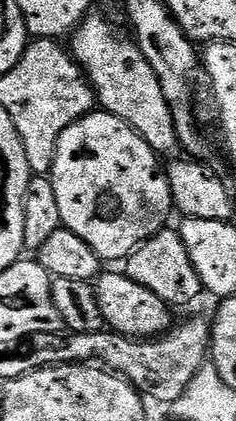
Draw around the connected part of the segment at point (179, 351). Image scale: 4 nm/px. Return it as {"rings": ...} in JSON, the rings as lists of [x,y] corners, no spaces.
{"rings":[[[187,319],[183,324],[172,326],[162,335],[150,339],[133,339],[104,329],[93,334],[70,334],[63,345],[43,345],[33,354],[23,357],[25,372],[39,370],[60,363],[100,361],[108,370],[121,374],[146,398],[170,405],[185,393],[189,381],[209,359],[211,323],[203,319]]]}

